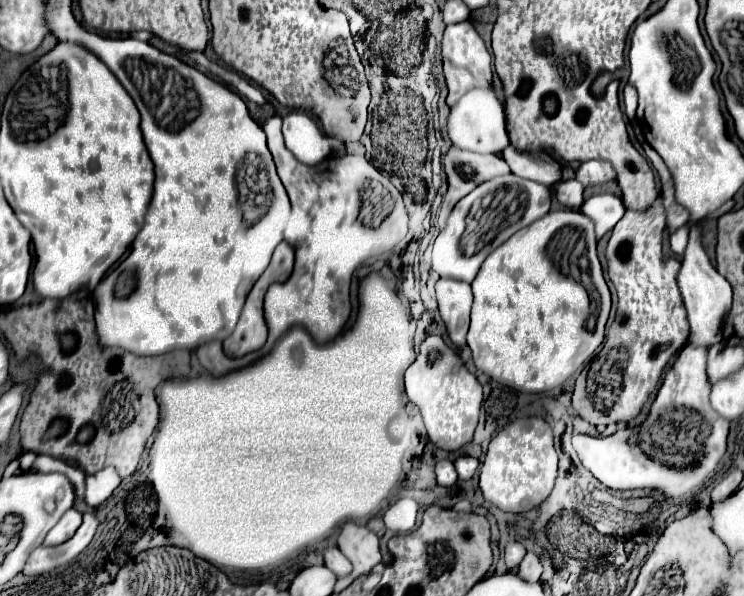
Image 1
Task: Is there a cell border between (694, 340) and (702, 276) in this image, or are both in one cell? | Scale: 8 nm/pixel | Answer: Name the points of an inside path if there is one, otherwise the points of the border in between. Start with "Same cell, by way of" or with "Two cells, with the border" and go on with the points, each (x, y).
Same cell, by way of (701, 309)

